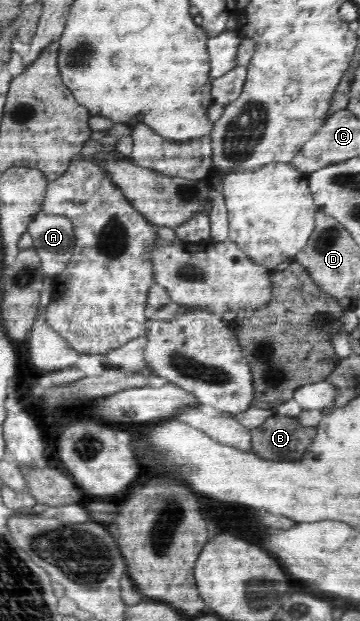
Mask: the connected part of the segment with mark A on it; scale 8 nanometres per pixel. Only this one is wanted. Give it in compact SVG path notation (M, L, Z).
M36 213L28 224L33 250L40 255L45 276L54 278L64 272L74 252L74 225L67 216Z

